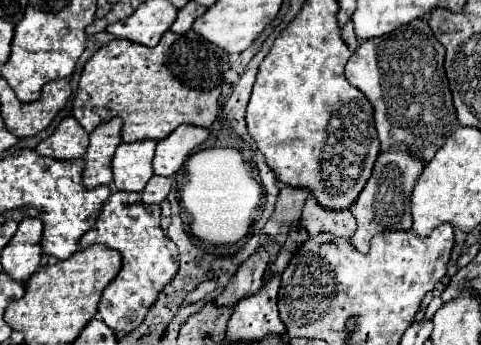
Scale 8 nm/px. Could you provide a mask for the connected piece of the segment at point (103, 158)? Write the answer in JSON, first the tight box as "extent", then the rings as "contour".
{"extent":[83,119,123,189],"contour":[[[111,119],[99,125],[89,137],[89,149],[85,153],[85,171],[83,171],[83,185],[87,189],[95,189],[97,185],[111,185],[113,173],[111,173],[111,159],[121,143],[121,127],[123,119]]]}

